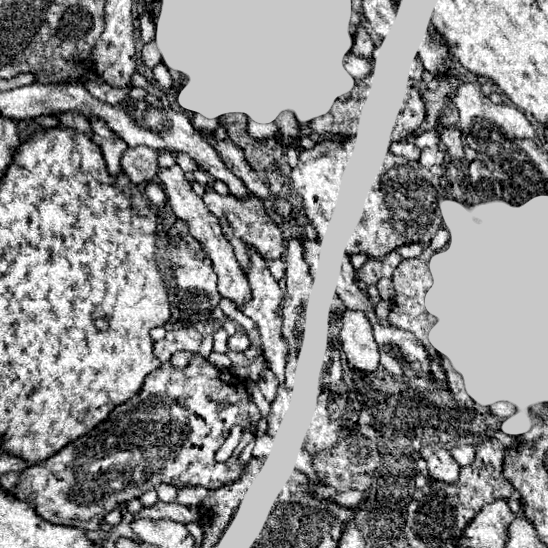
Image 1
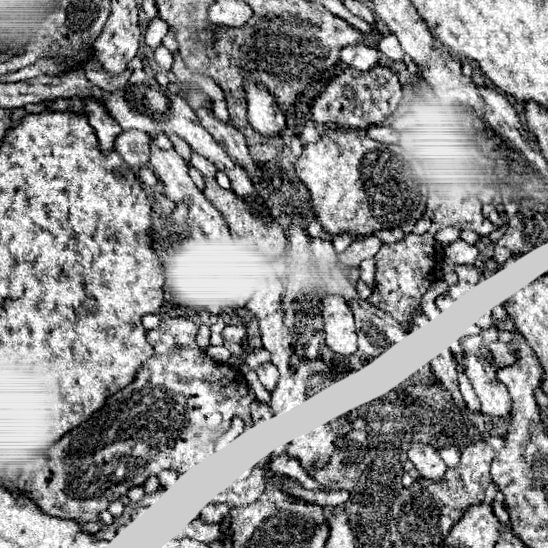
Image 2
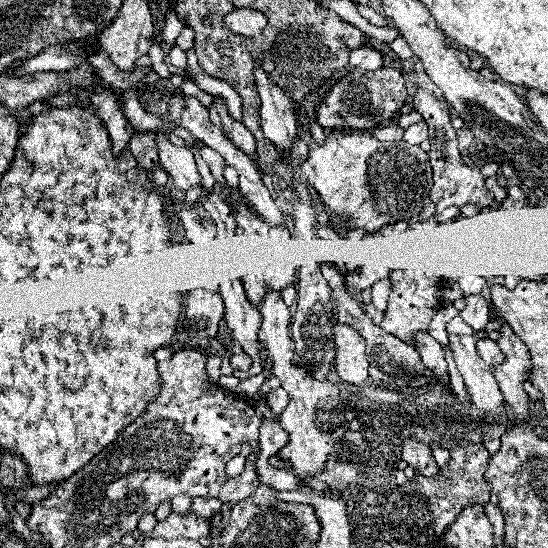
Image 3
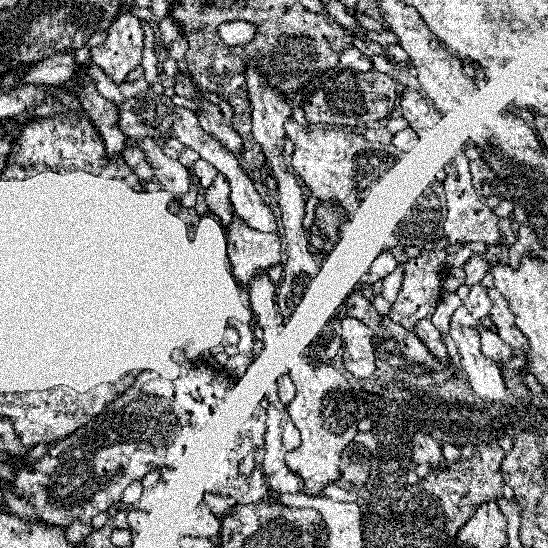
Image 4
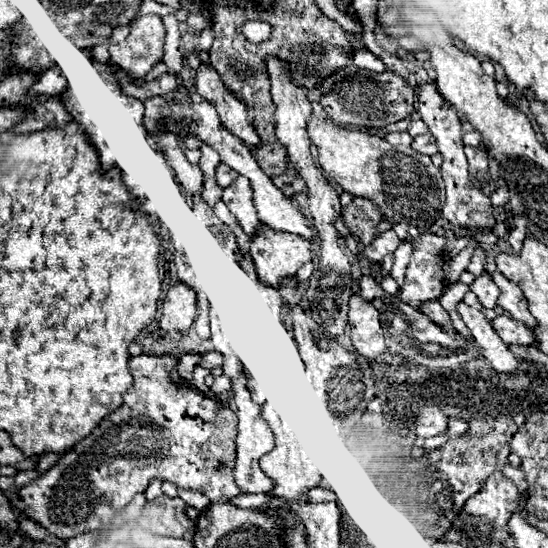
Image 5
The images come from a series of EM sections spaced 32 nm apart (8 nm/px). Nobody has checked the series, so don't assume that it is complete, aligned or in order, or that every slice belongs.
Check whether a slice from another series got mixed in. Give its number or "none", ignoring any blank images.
none

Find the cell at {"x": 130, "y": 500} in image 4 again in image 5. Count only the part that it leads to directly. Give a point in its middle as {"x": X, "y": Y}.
{"x": 134, "y": 509}

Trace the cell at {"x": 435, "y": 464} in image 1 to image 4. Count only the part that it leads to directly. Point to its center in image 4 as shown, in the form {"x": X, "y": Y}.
{"x": 425, "y": 448}

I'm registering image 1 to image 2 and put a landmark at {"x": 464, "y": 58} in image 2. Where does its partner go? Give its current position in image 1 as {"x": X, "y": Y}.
{"x": 483, "y": 75}

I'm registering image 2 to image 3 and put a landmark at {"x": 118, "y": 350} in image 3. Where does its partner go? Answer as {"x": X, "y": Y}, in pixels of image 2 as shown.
{"x": 104, "y": 313}

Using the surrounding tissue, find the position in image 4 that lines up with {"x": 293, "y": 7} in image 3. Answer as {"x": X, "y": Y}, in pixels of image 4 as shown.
{"x": 285, "y": 13}

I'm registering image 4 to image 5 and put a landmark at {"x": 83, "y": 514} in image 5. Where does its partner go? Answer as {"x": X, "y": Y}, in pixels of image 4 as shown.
{"x": 78, "y": 500}

